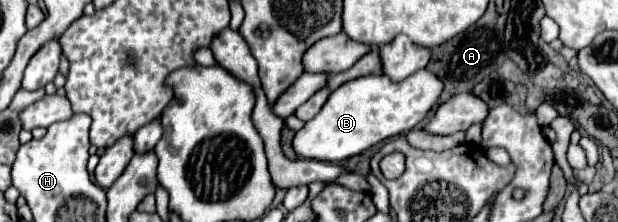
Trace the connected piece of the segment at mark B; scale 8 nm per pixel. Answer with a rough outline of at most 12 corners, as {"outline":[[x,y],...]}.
{"outline":[[356,78],[294,134],[302,158],[346,160],[422,122],[442,82]]}

